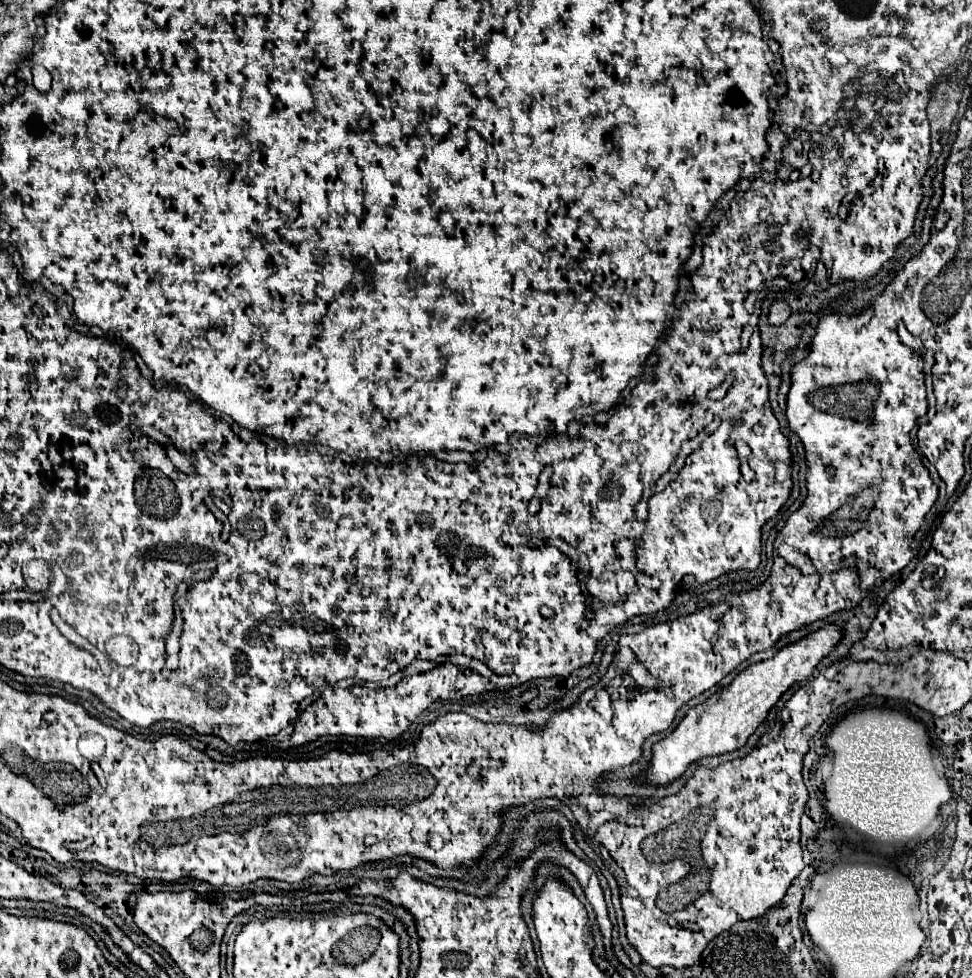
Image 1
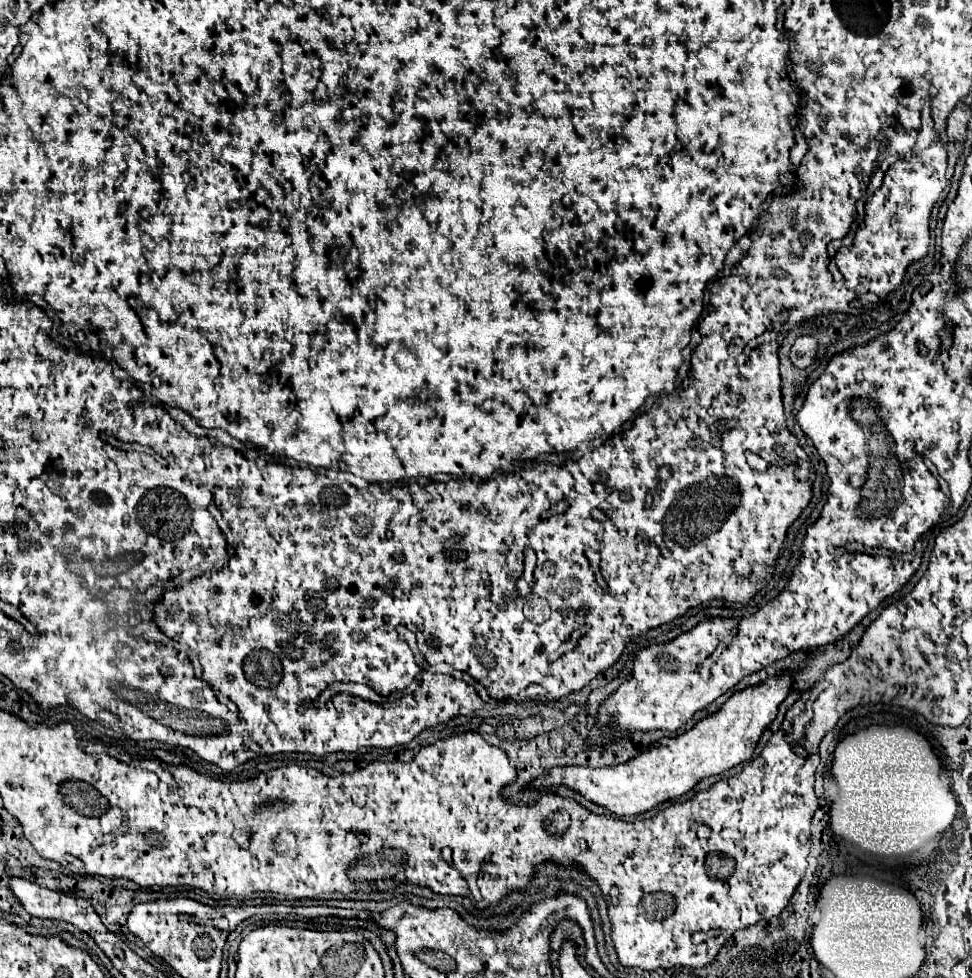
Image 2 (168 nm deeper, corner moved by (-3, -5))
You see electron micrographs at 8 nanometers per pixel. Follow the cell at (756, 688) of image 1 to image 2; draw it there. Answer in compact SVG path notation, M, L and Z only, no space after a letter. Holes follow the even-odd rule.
M781 676L781 680L769 680L769 684L761 684L761 688L745 688L729 698L719 712L699 720L681 736L657 740L633 760L607 768L555 766L547 774L537 776L531 786L567 786L617 816L637 816L667 800L679 798L703 778L717 776L741 762L751 760L757 740L775 720L777 706L785 700L789 690L789 680L785 680L785 676Z

